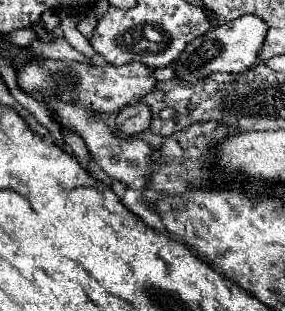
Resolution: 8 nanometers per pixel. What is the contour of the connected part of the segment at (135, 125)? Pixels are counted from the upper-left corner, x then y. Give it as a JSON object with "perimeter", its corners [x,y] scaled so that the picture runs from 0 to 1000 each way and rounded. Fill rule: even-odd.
{"perimeter":[[[502,325],[460,331],[411,363],[411,415],[432,421],[439,434],[488,434],[502,421],[523,421],[523,395],[530,344],[509,338]]]}

